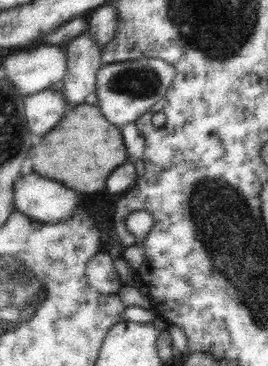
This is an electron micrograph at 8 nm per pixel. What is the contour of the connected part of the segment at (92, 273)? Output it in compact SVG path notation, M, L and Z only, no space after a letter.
M108 252L93 255L86 264L85 274L89 286L102 294L116 294L123 287L123 276L114 268Z

